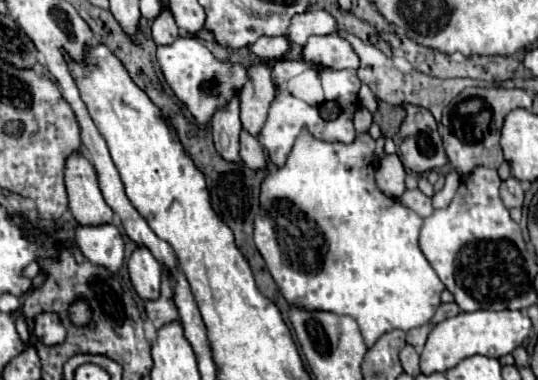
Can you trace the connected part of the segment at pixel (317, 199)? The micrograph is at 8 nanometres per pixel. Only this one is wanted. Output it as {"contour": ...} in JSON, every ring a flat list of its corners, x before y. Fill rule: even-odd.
{"contour":[[303,130,285,166,271,170,261,182,261,212,255,218,253,238,291,306,355,318,367,348,371,348,389,330,411,330,427,324,441,304,439,296,445,286,417,244,421,226,419,214,399,204,397,198,379,192,375,184,375,140,369,134,357,134,351,144,331,144,315,140]]}

